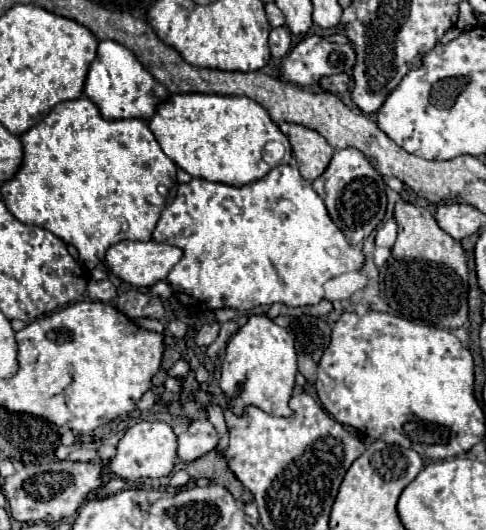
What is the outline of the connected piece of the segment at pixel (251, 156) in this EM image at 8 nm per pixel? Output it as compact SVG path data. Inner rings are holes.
M173 94L149 120L149 128L163 152L193 178L231 184L235 188L267 176L271 166L261 158L261 152L269 140L279 140L285 144L287 154L283 164L289 164L293 158L287 136L269 118L269 114L247 96Z

